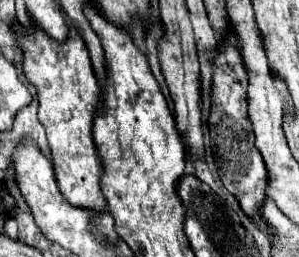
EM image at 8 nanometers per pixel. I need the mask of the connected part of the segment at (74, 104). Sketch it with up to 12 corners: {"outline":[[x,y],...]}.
{"outline":[[38,25],[24,71],[62,195],[108,211],[92,137],[100,87],[84,41]]}

